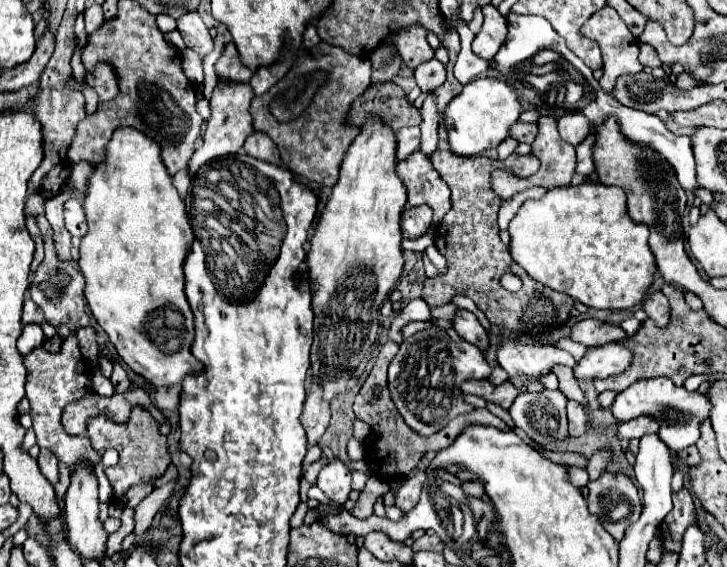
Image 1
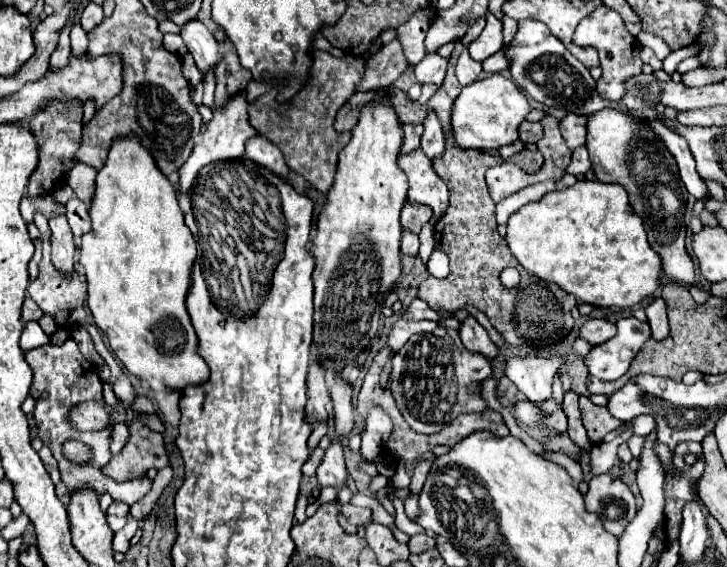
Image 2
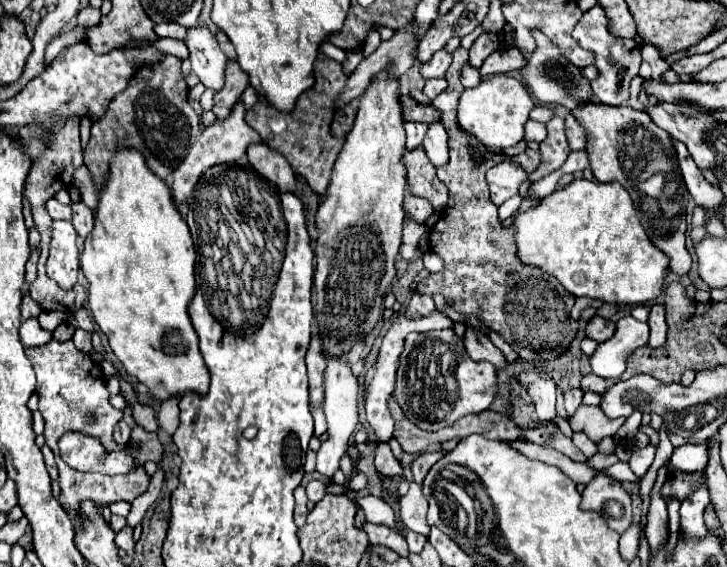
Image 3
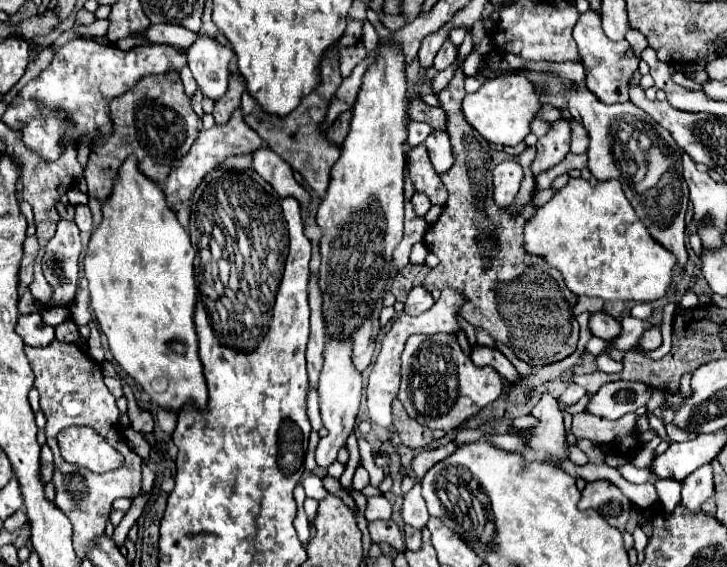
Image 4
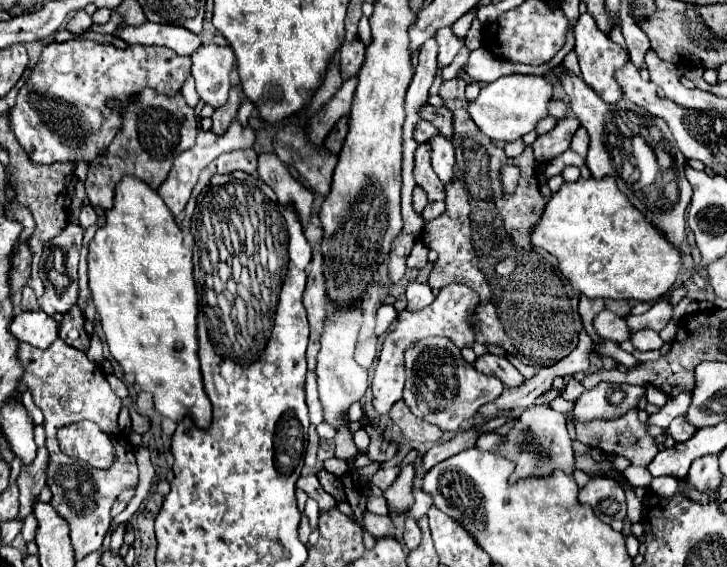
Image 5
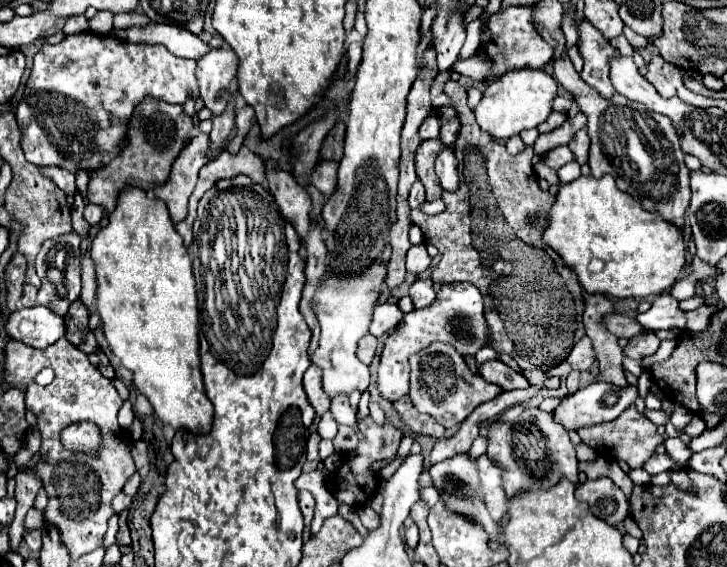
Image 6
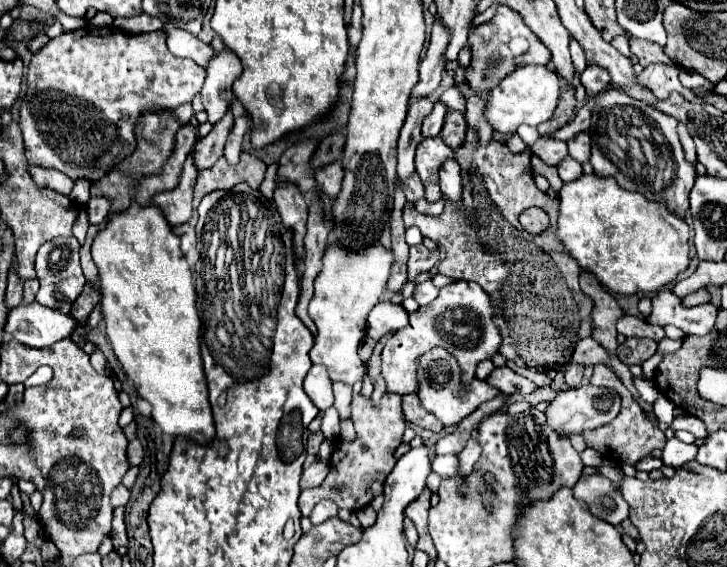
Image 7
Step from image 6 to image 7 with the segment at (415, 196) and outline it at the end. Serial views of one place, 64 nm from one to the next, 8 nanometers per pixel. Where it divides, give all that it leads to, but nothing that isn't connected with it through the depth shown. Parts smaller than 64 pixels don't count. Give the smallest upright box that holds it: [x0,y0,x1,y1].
[404,174,424,204]

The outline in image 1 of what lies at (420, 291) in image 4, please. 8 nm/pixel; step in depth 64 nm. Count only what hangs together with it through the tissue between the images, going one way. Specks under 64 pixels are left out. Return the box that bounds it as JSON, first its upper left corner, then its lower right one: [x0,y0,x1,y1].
[390,298,430,344]

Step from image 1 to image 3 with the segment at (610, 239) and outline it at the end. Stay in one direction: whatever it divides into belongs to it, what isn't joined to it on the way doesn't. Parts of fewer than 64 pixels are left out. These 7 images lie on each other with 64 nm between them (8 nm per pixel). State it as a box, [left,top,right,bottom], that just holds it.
[512,178,668,306]

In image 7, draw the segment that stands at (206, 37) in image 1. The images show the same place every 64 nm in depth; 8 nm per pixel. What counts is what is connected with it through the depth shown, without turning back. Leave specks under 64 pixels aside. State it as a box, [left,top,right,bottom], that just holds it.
[202,50,242,124]

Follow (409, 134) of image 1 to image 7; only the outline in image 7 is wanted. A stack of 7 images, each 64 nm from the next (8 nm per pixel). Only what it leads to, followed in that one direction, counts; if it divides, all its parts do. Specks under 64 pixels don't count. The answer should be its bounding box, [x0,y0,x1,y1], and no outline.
[422,102,446,138]

